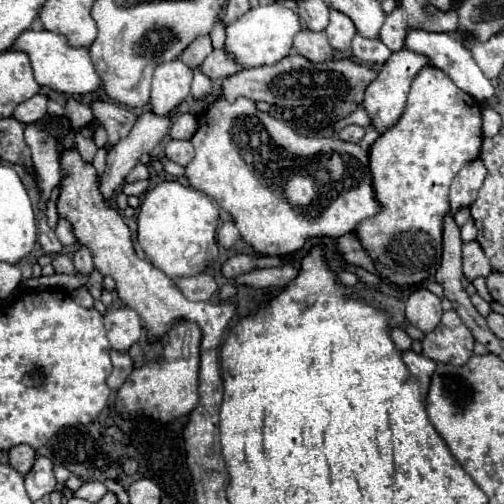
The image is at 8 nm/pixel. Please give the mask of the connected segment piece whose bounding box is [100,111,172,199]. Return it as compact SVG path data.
M144 111L136 119L130 135L120 139L110 149L106 169L102 175L102 187L100 187L106 199L110 199L114 189L120 183L124 183L126 175L134 169L140 155L150 153L164 139L164 135L170 131L170 123L172 123L172 115L160 117L154 111Z

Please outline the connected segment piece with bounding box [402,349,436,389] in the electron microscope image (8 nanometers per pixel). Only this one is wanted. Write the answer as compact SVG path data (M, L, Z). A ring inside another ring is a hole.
M408 349L408 351L402 353L402 361L406 363L406 367L408 367L410 373L414 375L414 379L420 381L422 389L428 387L428 381L430 381L430 377L432 377L434 369L436 369L436 361L424 357L422 353L414 353L412 349Z

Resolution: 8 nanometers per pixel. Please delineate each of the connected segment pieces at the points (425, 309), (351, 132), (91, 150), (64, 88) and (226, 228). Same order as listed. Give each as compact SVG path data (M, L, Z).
M420 289L408 297L406 319L422 333L430 333L440 323L440 317L442 317L440 299L432 291Z
M348 125L342 131L338 131L338 139L352 141L352 143L358 143L362 139L362 135L364 135L364 127L358 127L358 125Z
M76 133L76 149L80 151L80 155L84 155L86 161L92 161L92 157L98 151L98 147L94 145L94 141L92 139L86 139L82 133Z
M46 29L42 31L24 31L12 47L18 47L18 51L26 51L30 55L30 63L34 67L34 77L40 85L46 85L54 91L62 91L66 95L84 95L92 93L102 85L100 75L94 69L94 63L90 59L88 47L72 47L64 35L50 33Z
M226 221L226 223L218 229L218 243L220 243L224 249L230 249L230 247L236 243L238 237L240 237L240 233L238 233L238 229L236 229L236 225L234 225L232 221Z

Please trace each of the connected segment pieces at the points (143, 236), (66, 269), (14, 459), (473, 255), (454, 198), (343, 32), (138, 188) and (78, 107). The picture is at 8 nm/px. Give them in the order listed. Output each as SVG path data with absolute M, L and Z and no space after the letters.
M164 181L144 195L138 213L138 243L152 265L168 277L192 277L204 273L218 257L216 245L218 207L194 187L184 187L178 181Z
M60 253L60 255L54 255L52 265L54 265L54 271L56 271L56 273L66 273L66 275L76 273L76 271L74 271L74 265L72 265L72 259L66 257L66 255L62 255L62 253Z
M14 445L10 451L8 451L8 459L10 459L10 465L20 473L20 475L26 475L36 459L36 453L30 445Z
M470 241L462 245L462 257L464 257L464 275L466 279L476 279L476 277L488 277L492 273L492 267L480 247L478 241Z
M480 159L468 163L452 181L450 187L450 213L456 215L460 209L470 207L478 195L486 177L486 167Z
M330 9L330 23L324 31L328 35L330 45L338 51L348 51L352 37L356 35L356 27L354 27L352 19L336 9Z
M146 179L146 181L134 181L134 183L126 183L126 185L122 187L122 191L124 191L126 195L136 195L136 197L142 197L142 195L146 193L148 185L150 185L150 181L148 181L148 179Z
M68 99L68 103L66 103L66 115L68 115L70 125L74 129L80 129L80 127L84 127L84 125L88 125L88 123L94 121L94 115L92 115L90 107L84 105L84 103L78 103L76 99Z

